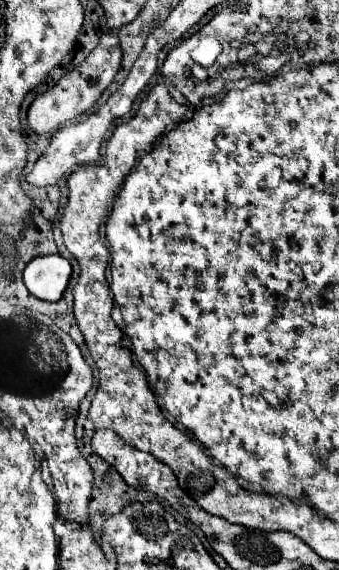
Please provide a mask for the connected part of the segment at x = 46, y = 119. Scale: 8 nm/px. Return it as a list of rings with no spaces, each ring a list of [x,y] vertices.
[[[104,34],[100,38],[96,50],[92,50],[78,68],[70,70],[66,76],[62,76],[58,80],[56,86],[52,86],[44,94],[36,96],[36,100],[32,102],[32,106],[28,110],[30,128],[38,134],[54,132],[54,130],[58,130],[60,124],[74,120],[76,116],[90,110],[94,106],[94,102],[102,96],[102,92],[112,84],[116,72],[120,70],[120,62],[122,62],[122,50],[120,50],[120,42],[118,42],[116,34]]]

